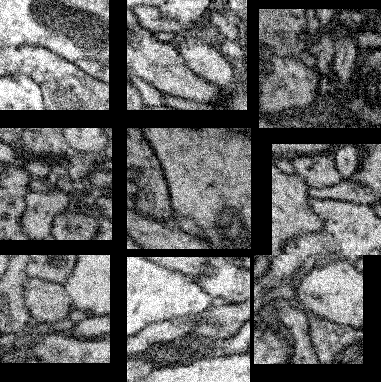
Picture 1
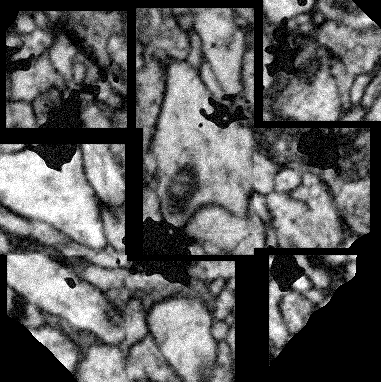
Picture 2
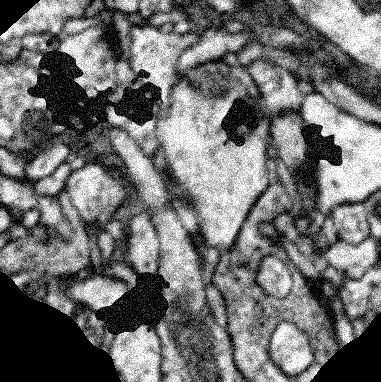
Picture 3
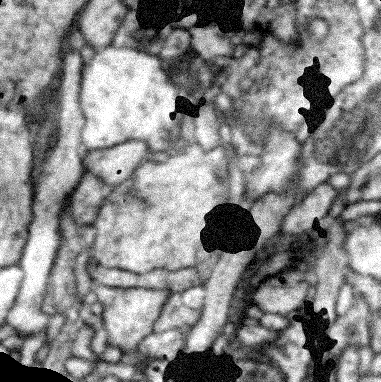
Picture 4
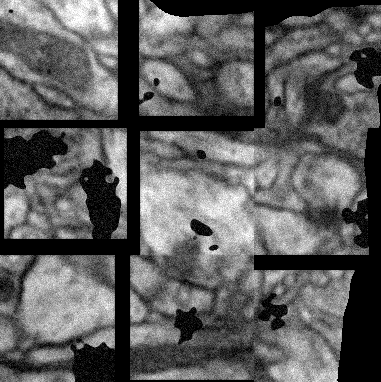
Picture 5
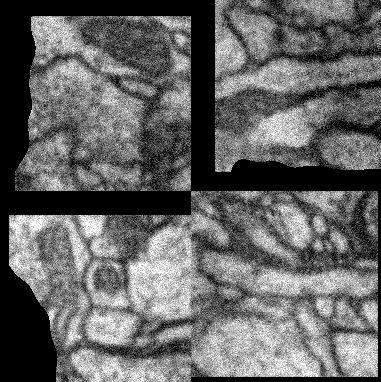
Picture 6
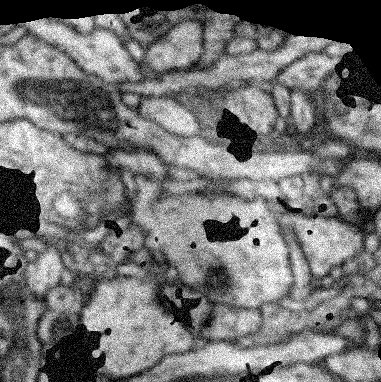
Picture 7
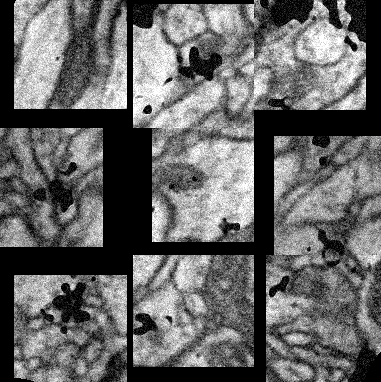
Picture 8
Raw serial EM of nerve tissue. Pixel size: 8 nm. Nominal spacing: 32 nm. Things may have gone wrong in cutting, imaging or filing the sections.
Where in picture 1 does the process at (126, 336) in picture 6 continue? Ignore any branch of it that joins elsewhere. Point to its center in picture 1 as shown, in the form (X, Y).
(48, 303)

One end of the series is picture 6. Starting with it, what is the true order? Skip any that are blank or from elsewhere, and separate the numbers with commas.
6, 4, 7, 5, 3, 1, 2, 8

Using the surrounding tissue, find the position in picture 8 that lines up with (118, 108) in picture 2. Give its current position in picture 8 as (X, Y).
(226, 116)

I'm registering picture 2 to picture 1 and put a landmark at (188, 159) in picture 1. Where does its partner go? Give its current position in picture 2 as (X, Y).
(185, 120)

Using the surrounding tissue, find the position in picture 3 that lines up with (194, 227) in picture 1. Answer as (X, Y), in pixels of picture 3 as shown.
(267, 150)

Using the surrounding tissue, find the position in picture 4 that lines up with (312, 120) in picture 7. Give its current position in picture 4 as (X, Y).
(249, 344)

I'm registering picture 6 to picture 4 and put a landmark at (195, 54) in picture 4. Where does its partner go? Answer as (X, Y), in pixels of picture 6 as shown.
(108, 227)

